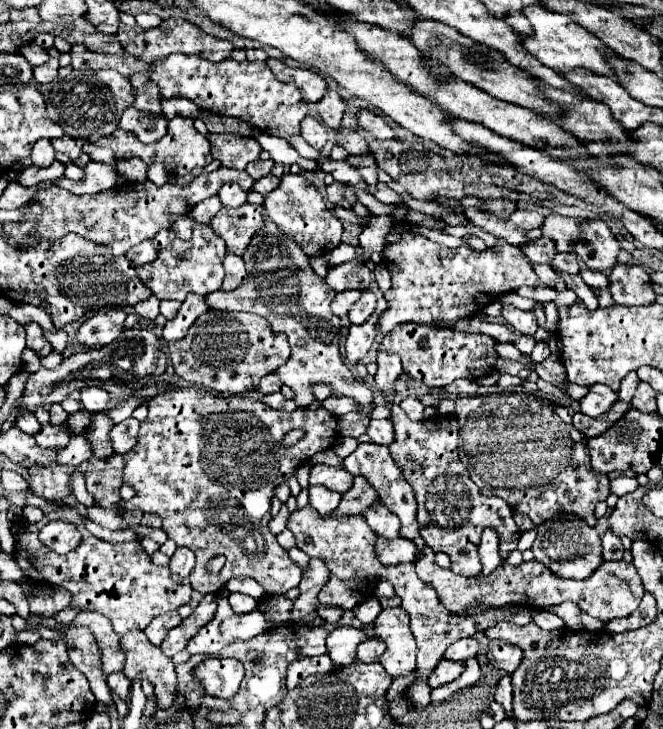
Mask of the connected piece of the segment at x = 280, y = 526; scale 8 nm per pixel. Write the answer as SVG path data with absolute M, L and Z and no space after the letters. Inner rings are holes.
M283 503L281 509L279 509L279 513L269 521L269 531L271 531L273 535L277 535L277 533L281 533L281 531L285 529L285 525L287 525L287 515L289 515L289 509L287 509L287 505Z

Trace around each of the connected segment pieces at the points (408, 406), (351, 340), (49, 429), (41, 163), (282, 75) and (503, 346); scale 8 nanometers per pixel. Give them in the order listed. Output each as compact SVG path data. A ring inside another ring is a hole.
M405 397L399 405L401 405L401 409L407 413L409 419L413 419L413 421L421 421L421 419L423 419L423 403L421 403L419 399L415 399L415 397Z
M361 325L349 327L345 349L347 349L347 357L351 363L357 363L371 349L371 343L375 339L375 337L371 337L371 333L373 333L373 329L369 329L365 325L363 325L363 331L361 331ZM361 335L363 335L363 339L361 339Z
M47 423L47 425L41 427L41 431L35 435L35 439L37 439L37 443L41 447L55 447L55 449L59 449L59 447L65 447L69 443L71 435L69 435L65 425L55 427L55 425Z
M39 139L33 147L31 159L33 159L33 165L37 165L37 167L49 167L55 161L55 151L51 147L51 141L49 139Z
M267 59L267 67L273 71L273 75L283 83L295 83L301 91L305 101L319 101L327 93L325 79L309 69L291 69L285 63L277 59Z
M497 343L497 353L499 353L499 357L513 359L513 361L519 361L519 359L525 361L525 359L529 359L527 355L521 355L519 349L515 345L511 345L511 343Z

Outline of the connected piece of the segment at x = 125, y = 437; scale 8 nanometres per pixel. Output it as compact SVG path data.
M125 419L123 423L115 425L111 429L111 443L117 453L127 453L135 445L135 435L139 431L139 421L137 419Z

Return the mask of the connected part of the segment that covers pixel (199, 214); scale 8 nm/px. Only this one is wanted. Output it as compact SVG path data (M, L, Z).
M215 195L215 197L209 197L209 199L205 199L205 201L201 201L201 203L197 203L195 207L193 207L193 211L191 211L191 217L195 219L195 221L199 221L199 223L211 223L209 219L211 217L215 217L215 213L221 209L223 205L221 205L221 201L219 201L219 197Z

